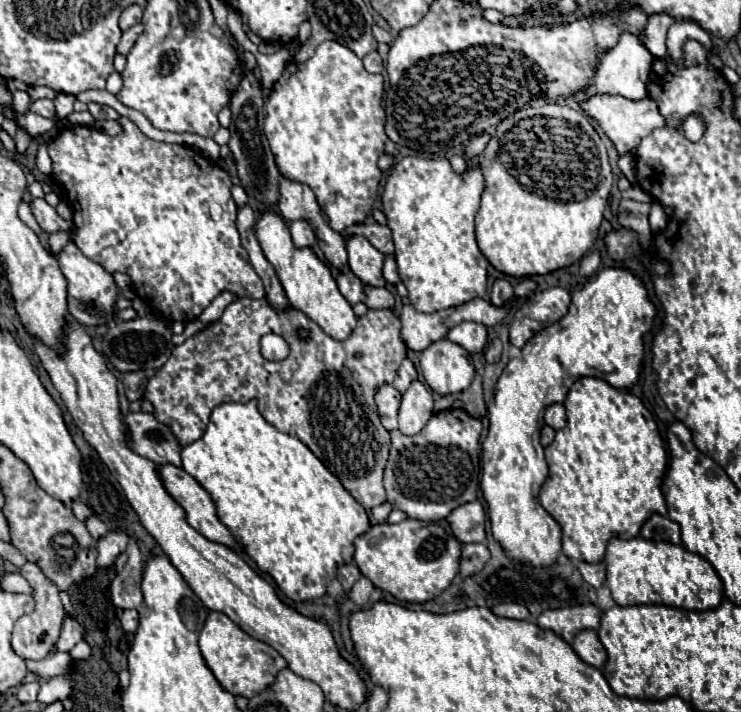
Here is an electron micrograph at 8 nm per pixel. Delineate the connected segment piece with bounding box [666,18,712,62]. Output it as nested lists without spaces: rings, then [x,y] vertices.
[[[682,18],[682,20],[676,20],[668,30],[666,58],[680,62],[682,60],[682,44],[688,38],[698,40],[706,50],[712,50],[712,40],[710,40],[708,32],[702,26],[698,26],[698,22],[690,20],[690,18]]]

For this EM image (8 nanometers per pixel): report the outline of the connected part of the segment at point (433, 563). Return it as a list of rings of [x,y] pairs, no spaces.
[[[406,518],[400,524],[374,524],[354,540],[354,562],[376,588],[390,592],[402,602],[426,602],[448,588],[458,574],[460,542],[446,520],[422,522]]]

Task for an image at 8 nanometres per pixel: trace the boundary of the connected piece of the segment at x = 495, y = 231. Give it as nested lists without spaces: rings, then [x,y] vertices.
[[[544,104],[544,106],[538,106],[538,108],[516,110],[514,114],[510,114],[506,120],[502,120],[496,126],[494,136],[490,138],[486,150],[480,154],[480,168],[482,168],[482,174],[484,174],[484,180],[486,180],[486,188],[484,188],[484,194],[482,194],[480,210],[476,214],[476,240],[478,240],[480,252],[486,256],[486,260],[498,272],[502,272],[506,276],[512,276],[512,278],[528,278],[528,276],[534,276],[534,274],[540,274],[540,276],[550,274],[558,268],[568,268],[568,266],[576,264],[594,246],[594,242],[598,238],[602,214],[604,214],[604,208],[606,208],[606,202],[608,202],[608,194],[610,194],[610,188],[614,184],[614,176],[612,176],[612,170],[610,170],[610,164],[608,164],[606,146],[600,140],[598,132],[594,130],[594,126],[590,124],[590,120],[582,112],[578,112],[574,108],[568,108],[568,106],[558,106],[558,104]]]

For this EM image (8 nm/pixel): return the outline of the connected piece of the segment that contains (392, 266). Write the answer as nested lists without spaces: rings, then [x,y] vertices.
[[[388,254],[388,256],[386,256],[386,262],[384,262],[384,280],[386,280],[388,284],[400,282],[398,270],[396,270],[396,260],[394,260],[392,254]]]

